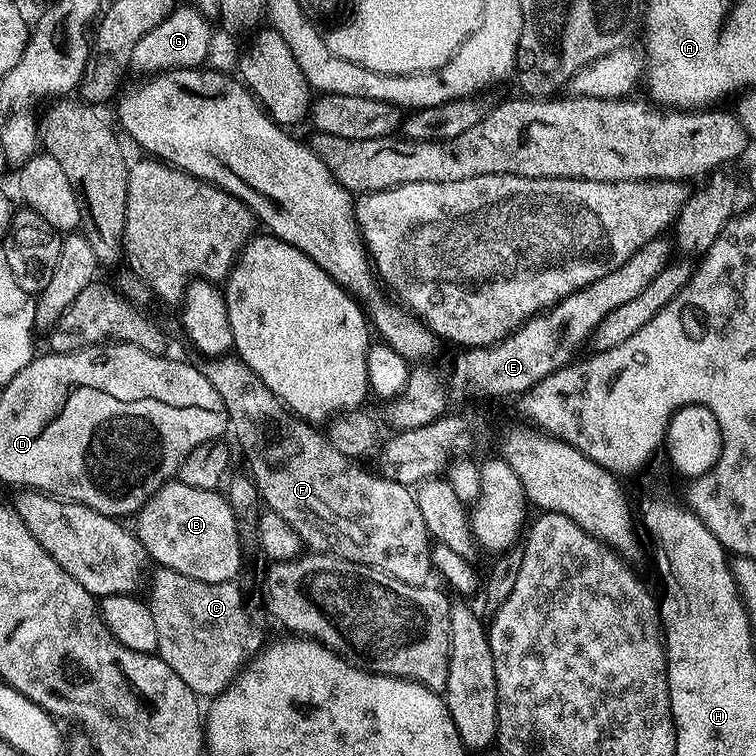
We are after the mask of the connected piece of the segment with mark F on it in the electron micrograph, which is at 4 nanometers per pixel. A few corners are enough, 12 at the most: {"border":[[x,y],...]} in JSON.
{"border":[[203,361],[263,507],[313,553],[433,575],[413,489]]}

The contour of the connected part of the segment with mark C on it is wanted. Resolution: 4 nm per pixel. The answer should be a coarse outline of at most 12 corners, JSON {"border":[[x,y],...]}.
{"border":[[160,568],[156,652],[201,698],[265,647],[239,583]]}

